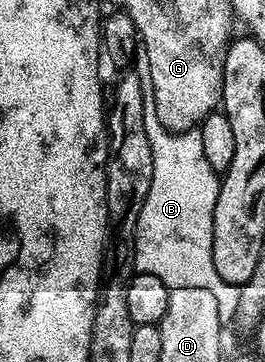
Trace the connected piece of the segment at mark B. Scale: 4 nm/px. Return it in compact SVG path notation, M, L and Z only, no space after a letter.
M147 72L141 73L140 79L145 95L146 136L154 156L154 176L150 180L150 192L146 192L146 200L138 212L136 233L132 235L132 265L141 274L158 276L169 290L206 288L206 292L218 300L221 311L235 311L239 289L218 276L212 255L214 204L220 191L218 172L210 168L210 160L206 160L199 129L168 130L162 120L158 120L152 95L154 80L150 80Z

